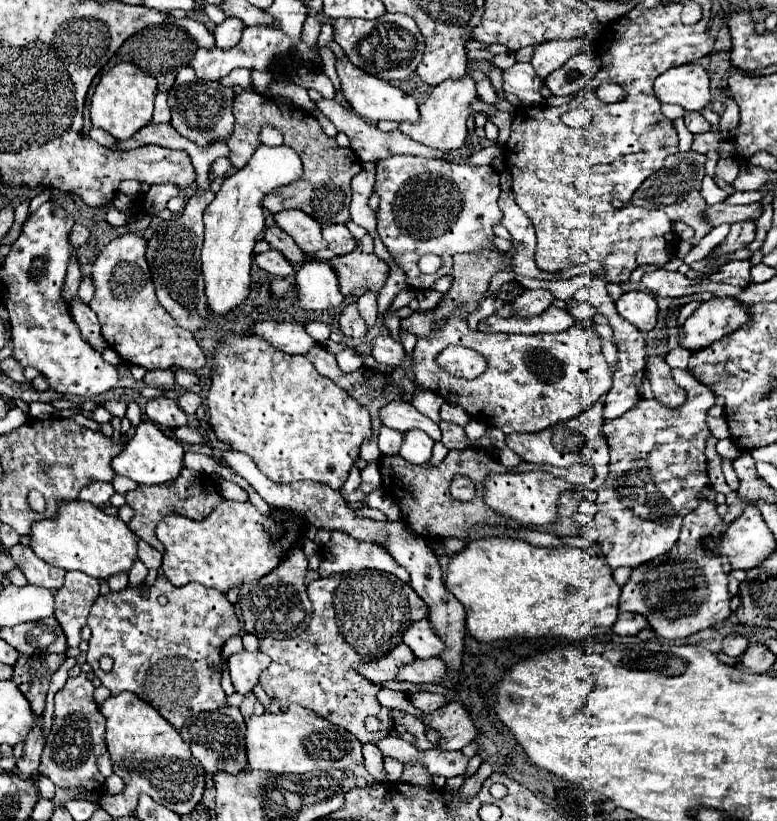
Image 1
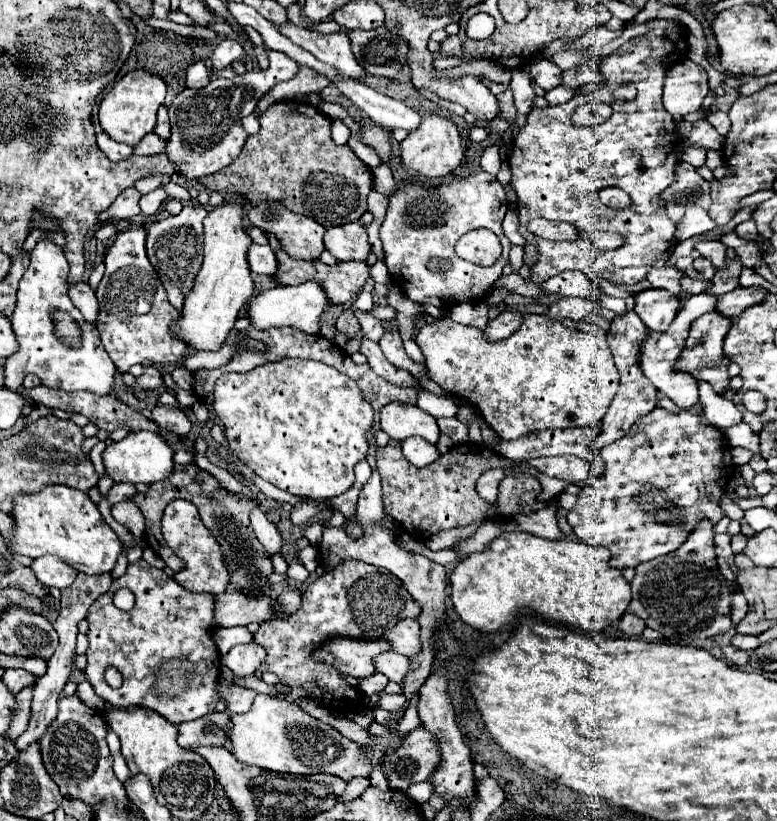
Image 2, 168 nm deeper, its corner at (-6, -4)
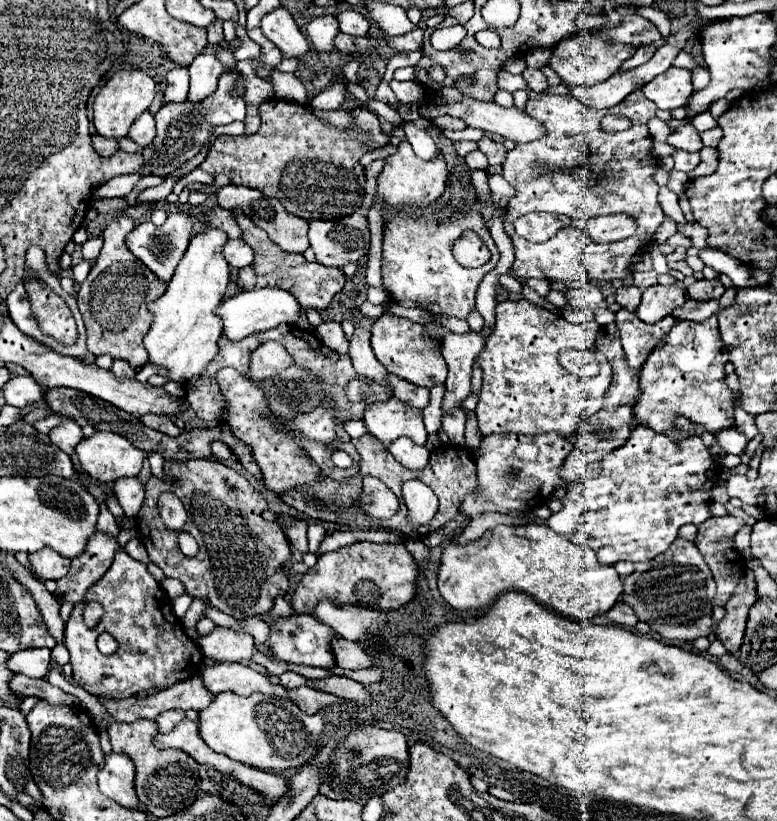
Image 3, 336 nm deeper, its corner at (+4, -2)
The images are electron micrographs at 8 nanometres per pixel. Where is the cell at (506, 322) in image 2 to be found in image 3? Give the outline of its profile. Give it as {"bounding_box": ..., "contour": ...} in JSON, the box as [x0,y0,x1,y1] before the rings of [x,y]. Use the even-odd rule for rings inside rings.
{"bounding_box":[438,328,486,414],"contour":[[[438,328],[444,334],[442,340],[442,356],[448,364],[446,378],[446,394],[442,398],[442,414],[450,414],[456,408],[462,408],[462,402],[472,392],[472,364],[474,358],[482,352],[486,340],[480,332],[468,334],[452,334],[446,328]]]}

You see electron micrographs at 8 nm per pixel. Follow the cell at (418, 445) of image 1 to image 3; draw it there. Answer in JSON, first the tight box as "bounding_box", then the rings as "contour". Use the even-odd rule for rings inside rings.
{"bounding_box":[390,438,430,470],"contour":[[[398,438],[390,444],[390,454],[404,466],[410,470],[420,470],[428,464],[430,452],[426,446],[418,446],[408,438]]]}

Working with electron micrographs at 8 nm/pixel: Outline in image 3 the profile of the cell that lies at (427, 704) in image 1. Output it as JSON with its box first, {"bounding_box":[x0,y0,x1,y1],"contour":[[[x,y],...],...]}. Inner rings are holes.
{"bounding_box":[308,676,372,704],"contour":[[[328,676],[322,680],[308,680],[310,688],[316,688],[320,692],[328,692],[346,700],[354,700],[360,704],[370,704],[372,702],[372,692],[368,692],[360,682],[354,682],[350,678],[340,678],[340,676]]]}

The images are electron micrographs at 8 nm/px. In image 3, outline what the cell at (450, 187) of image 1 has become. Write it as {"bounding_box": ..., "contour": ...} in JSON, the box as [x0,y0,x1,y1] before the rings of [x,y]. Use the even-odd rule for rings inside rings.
{"bounding_box":[382,204,500,320],"contour":[[[474,204],[470,212],[466,212],[462,218],[452,220],[450,224],[438,224],[434,218],[412,218],[410,210],[400,210],[390,224],[386,224],[384,230],[384,244],[382,244],[382,284],[388,290],[390,298],[400,306],[422,306],[436,314],[448,314],[456,316],[460,320],[466,320],[470,312],[476,310],[474,294],[490,270],[494,270],[500,252],[488,232],[488,228],[482,224],[480,206]],[[464,232],[476,232],[482,242],[490,250],[490,260],[480,268],[462,268],[452,254],[454,242]]]}

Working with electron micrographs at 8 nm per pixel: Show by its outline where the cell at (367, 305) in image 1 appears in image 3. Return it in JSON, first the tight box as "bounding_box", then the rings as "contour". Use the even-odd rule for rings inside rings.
{"bounding_box":[348,328,392,390],"contour":[[[356,328],[352,342],[350,342],[350,350],[348,356],[352,358],[352,364],[356,368],[356,372],[362,378],[370,378],[380,386],[386,386],[392,390],[392,386],[388,384],[388,372],[384,366],[380,366],[380,362],[376,360],[372,348],[370,348],[370,332],[364,328]]]}

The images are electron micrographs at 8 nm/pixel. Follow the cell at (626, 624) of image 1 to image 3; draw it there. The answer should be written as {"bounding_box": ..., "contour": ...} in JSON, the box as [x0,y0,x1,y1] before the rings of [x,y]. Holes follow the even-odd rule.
{"bounding_box":[606,600,638,630],"contour":[[[618,600],[612,608],[610,608],[610,612],[606,614],[614,624],[618,624],[618,626],[624,626],[624,628],[628,628],[628,630],[632,630],[634,626],[636,626],[636,622],[638,622],[638,616],[634,614],[634,610],[628,606],[628,604],[624,604],[622,600]]]}

